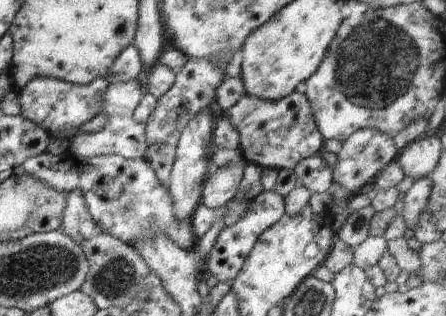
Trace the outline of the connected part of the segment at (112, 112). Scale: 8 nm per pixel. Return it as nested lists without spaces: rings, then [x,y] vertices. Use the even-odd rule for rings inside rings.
[[[133,80],[110,84],[104,92],[104,105],[100,113],[107,115],[107,123],[98,133],[81,132],[70,139],[69,153],[75,158],[87,159],[92,157],[119,154],[124,158],[145,158],[147,151],[146,124],[135,121],[134,111],[141,103],[146,90],[143,85]]]

